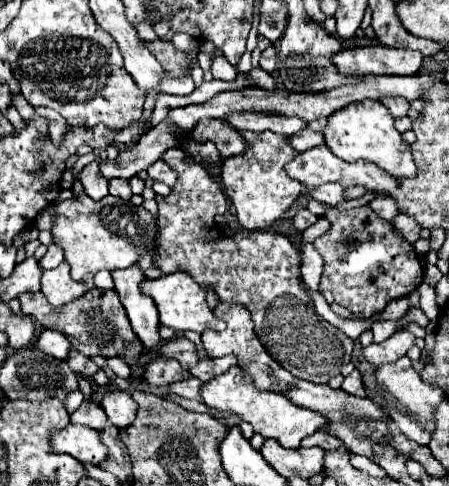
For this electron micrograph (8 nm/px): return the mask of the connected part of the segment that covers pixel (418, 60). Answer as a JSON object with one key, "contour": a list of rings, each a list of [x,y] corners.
{"contour":[[[362,46],[334,54],[334,66],[344,76],[364,76],[364,74],[388,74],[388,76],[412,76],[418,74],[422,64],[422,54],[406,48],[388,46]]]}

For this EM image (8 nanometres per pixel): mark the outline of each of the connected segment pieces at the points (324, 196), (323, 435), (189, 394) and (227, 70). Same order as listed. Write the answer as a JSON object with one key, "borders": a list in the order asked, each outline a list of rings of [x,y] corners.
{"borders":[[[[322,184],[322,186],[308,192],[310,198],[314,198],[318,202],[324,202],[324,204],[330,204],[330,206],[342,202],[344,200],[342,194],[344,194],[344,188],[340,184]]],[[[314,432],[314,436],[306,436],[306,440],[302,440],[300,444],[302,448],[312,448],[312,446],[318,446],[322,450],[334,450],[338,446],[342,446],[342,442],[334,436],[330,436],[328,432]]],[[[188,378],[188,380],[182,380],[178,384],[172,384],[170,392],[178,394],[178,396],[184,396],[184,398],[200,400],[200,388],[202,388],[202,382],[198,378]]],[[[220,56],[220,58],[216,58],[216,60],[212,62],[212,76],[214,76],[216,80],[234,82],[234,80],[238,78],[238,70],[236,70],[224,56]]]]}

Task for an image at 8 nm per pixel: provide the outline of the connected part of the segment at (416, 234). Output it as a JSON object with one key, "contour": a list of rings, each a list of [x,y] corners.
{"contour":[[[398,214],[394,220],[394,230],[410,244],[414,244],[418,238],[420,238],[420,226],[416,224],[416,220],[412,216],[406,216],[406,214]]]}

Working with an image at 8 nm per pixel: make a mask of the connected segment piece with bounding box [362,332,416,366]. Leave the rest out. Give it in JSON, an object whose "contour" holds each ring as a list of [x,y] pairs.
{"contour":[[[396,332],[382,344],[370,344],[362,352],[364,352],[364,358],[374,366],[390,364],[402,358],[414,346],[414,340],[416,338],[410,332]]]}

